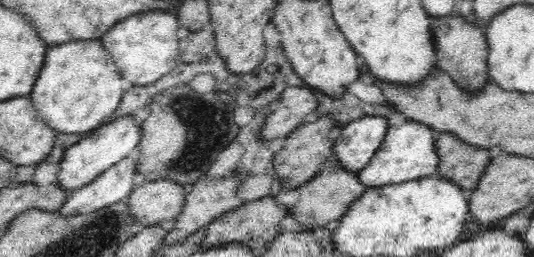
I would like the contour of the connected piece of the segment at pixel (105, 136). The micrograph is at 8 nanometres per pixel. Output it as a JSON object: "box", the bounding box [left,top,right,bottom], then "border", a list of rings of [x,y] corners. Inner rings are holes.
{"box":[57,115,142,191],"border":[[[123,115],[119,119],[103,125],[101,129],[97,129],[89,137],[81,139],[64,153],[60,167],[57,172],[57,183],[61,189],[73,191],[79,189],[83,185],[89,185],[93,179],[97,179],[101,173],[116,165],[124,157],[133,155],[141,142],[142,125],[137,121],[133,121],[130,115]]]}

